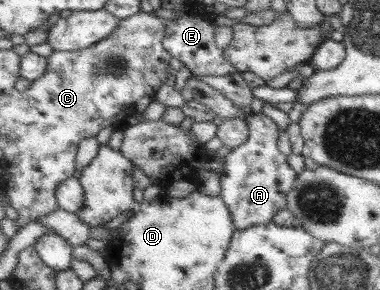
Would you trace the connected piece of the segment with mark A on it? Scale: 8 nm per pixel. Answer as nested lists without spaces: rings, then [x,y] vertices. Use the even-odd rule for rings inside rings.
[[[257,111],[244,118],[244,122],[248,129],[246,140],[227,153],[218,172],[219,197],[226,205],[232,227],[236,230],[272,222],[274,213],[284,210],[285,195],[290,192],[297,175],[276,147],[279,132],[276,124]]]

